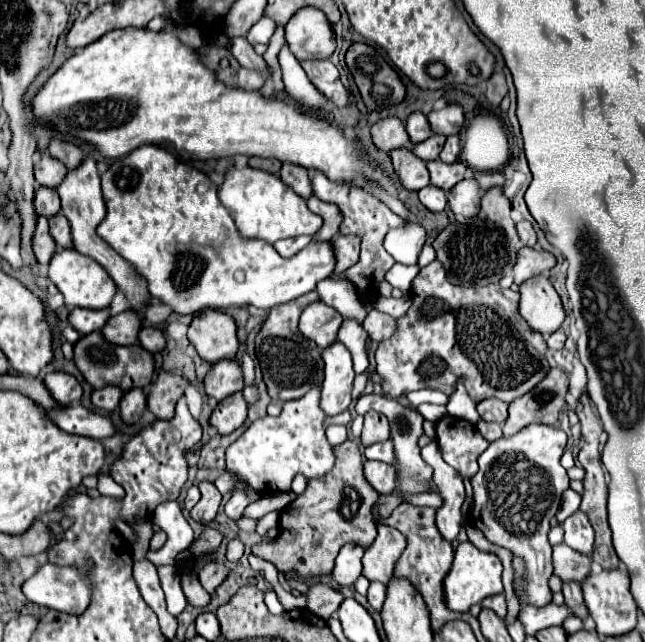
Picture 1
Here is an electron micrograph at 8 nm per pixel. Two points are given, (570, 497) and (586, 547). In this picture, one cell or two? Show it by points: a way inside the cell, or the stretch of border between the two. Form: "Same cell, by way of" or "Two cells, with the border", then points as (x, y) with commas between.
Two cells, with the border (562, 524), (563, 521), (567, 519), (567, 517), (573, 515), (575, 511), (580, 510)

